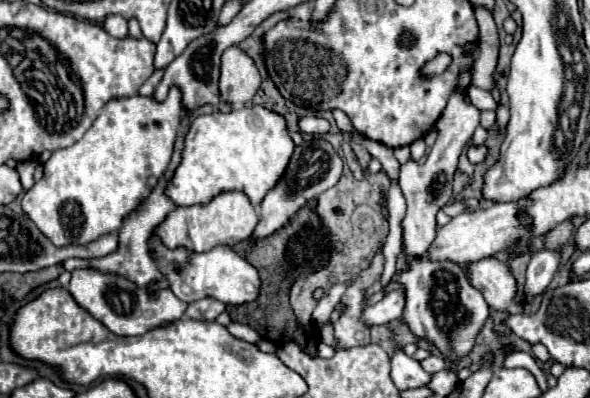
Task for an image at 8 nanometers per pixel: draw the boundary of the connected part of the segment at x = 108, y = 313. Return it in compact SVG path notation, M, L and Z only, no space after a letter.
M74 270L68 292L80 308L84 308L96 320L100 320L116 336L140 336L160 326L162 322L180 320L188 308L188 304L180 302L170 288L160 290L156 296L148 296L146 290L140 290L134 282L126 278L100 274L94 270Z

